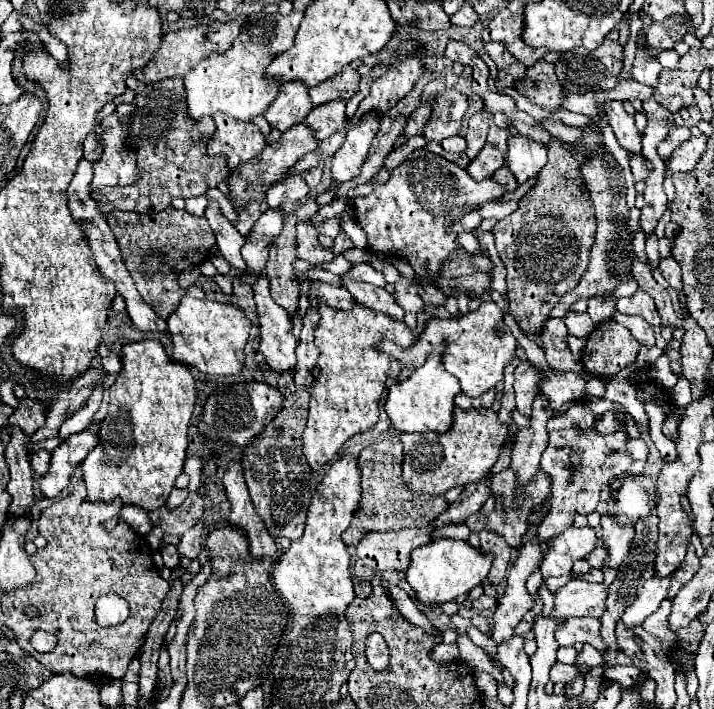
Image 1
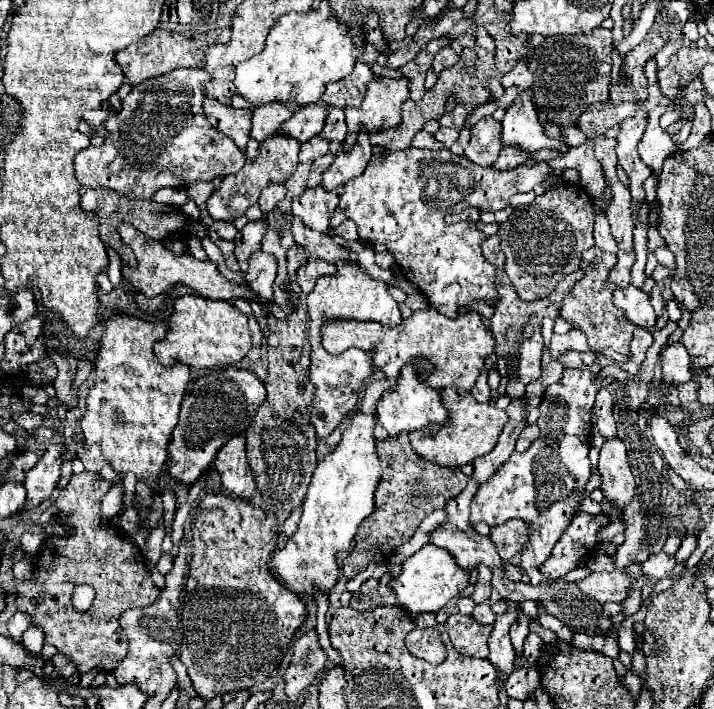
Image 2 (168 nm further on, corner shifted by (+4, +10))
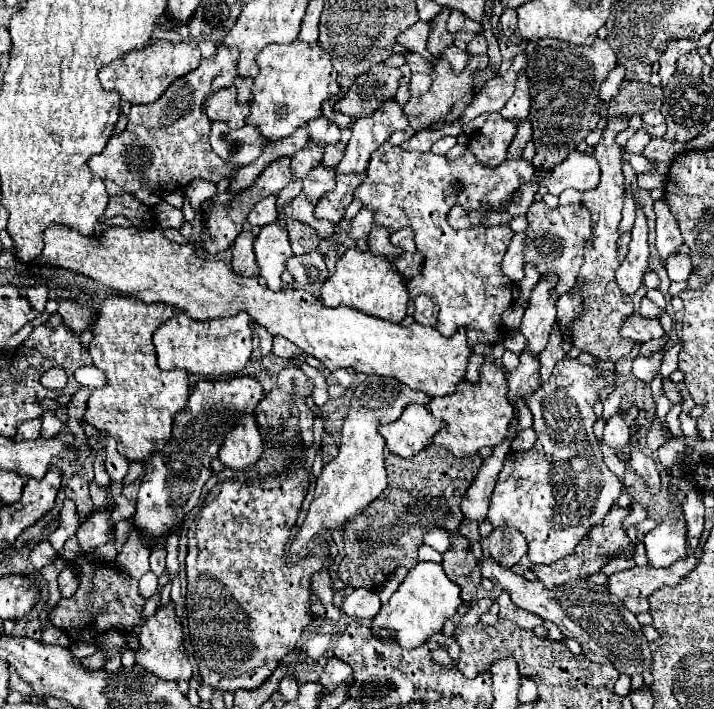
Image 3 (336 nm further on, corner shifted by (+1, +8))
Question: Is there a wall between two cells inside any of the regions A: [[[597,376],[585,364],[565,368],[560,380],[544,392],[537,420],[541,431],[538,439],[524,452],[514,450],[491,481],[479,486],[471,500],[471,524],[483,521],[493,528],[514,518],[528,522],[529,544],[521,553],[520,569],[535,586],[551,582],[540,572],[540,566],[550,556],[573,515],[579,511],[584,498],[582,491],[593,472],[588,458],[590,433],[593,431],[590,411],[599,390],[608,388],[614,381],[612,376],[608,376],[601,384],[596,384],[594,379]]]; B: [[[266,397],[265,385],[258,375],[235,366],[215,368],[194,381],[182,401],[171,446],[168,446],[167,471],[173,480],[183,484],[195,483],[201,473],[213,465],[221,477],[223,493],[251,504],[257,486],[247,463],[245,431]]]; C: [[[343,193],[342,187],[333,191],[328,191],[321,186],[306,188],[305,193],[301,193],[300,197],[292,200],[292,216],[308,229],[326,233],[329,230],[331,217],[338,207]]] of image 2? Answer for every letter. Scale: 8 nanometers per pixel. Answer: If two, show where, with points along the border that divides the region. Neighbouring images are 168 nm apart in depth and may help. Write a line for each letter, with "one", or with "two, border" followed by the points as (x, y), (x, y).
A: one
B: two, border (244, 434), (232, 436), (217, 451), (212, 464)
C: one

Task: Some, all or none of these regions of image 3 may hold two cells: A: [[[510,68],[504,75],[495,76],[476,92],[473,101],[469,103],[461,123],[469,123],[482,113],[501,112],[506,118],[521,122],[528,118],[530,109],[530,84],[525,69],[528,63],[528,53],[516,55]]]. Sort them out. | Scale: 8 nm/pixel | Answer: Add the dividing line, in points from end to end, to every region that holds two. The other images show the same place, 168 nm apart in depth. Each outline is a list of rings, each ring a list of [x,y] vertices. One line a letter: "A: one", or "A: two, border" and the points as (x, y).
A: two, border (524, 70), (522, 69), (518, 73), (513, 91), (500, 109), (501, 111)

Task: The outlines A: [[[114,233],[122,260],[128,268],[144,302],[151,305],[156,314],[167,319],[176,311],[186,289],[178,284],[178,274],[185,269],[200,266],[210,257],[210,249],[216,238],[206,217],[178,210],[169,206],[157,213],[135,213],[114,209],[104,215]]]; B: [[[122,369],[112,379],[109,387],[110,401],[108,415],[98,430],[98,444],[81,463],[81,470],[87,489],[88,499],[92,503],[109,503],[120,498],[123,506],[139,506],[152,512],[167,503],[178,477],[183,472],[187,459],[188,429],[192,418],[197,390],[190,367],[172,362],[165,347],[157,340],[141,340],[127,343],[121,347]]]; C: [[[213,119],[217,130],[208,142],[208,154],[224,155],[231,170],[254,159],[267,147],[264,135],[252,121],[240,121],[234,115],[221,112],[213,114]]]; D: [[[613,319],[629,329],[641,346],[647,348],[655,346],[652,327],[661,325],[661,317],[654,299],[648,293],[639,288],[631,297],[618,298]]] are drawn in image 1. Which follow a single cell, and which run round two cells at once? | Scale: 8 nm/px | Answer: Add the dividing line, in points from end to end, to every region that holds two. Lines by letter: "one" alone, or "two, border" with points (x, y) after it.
A: one
B: one
C: one
D: two, border (616, 310), (624, 314), (640, 316), (651, 327)

